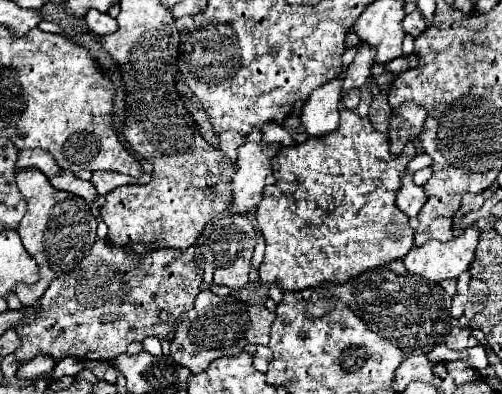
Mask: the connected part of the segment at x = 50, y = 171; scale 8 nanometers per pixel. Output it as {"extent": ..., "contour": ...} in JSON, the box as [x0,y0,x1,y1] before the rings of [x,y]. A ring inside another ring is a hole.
{"extent":[17,149,61,177],"contour":[[[27,149],[27,151],[19,151],[17,155],[17,171],[19,169],[29,169],[29,167],[37,167],[45,177],[55,177],[61,169],[57,167],[55,159],[41,151],[41,149]]]}

